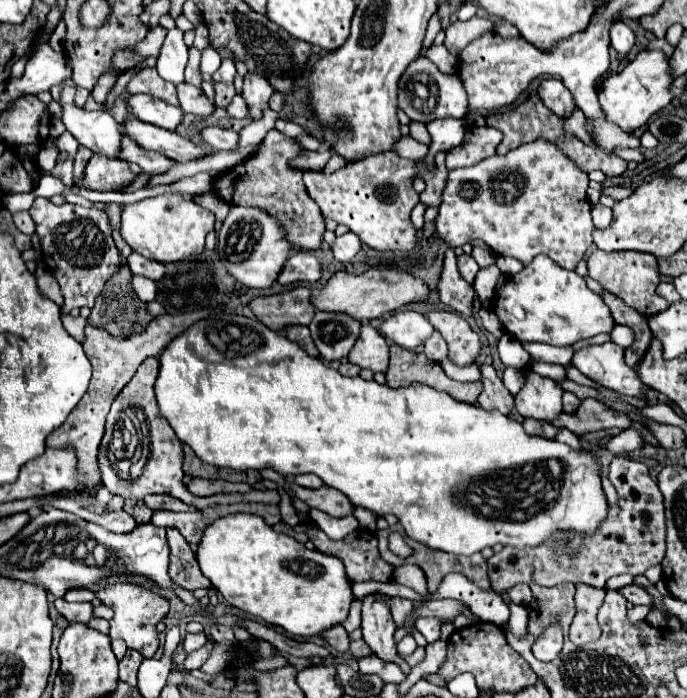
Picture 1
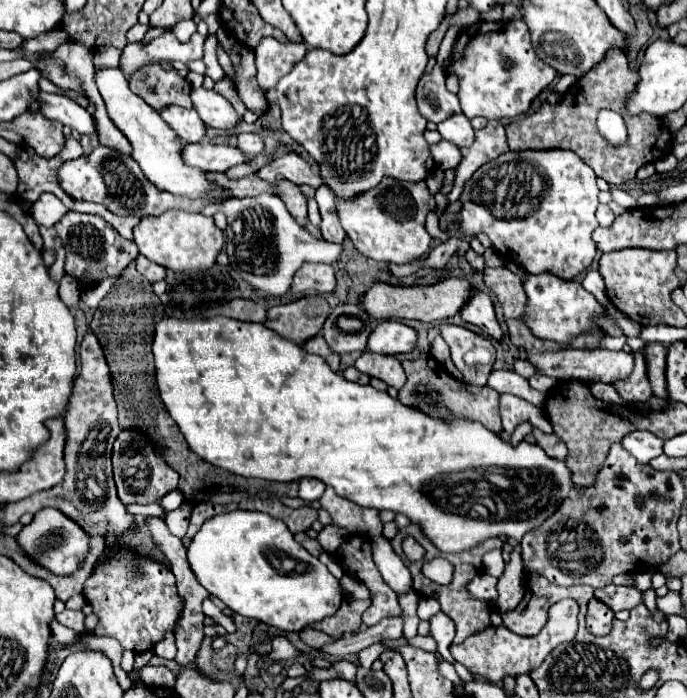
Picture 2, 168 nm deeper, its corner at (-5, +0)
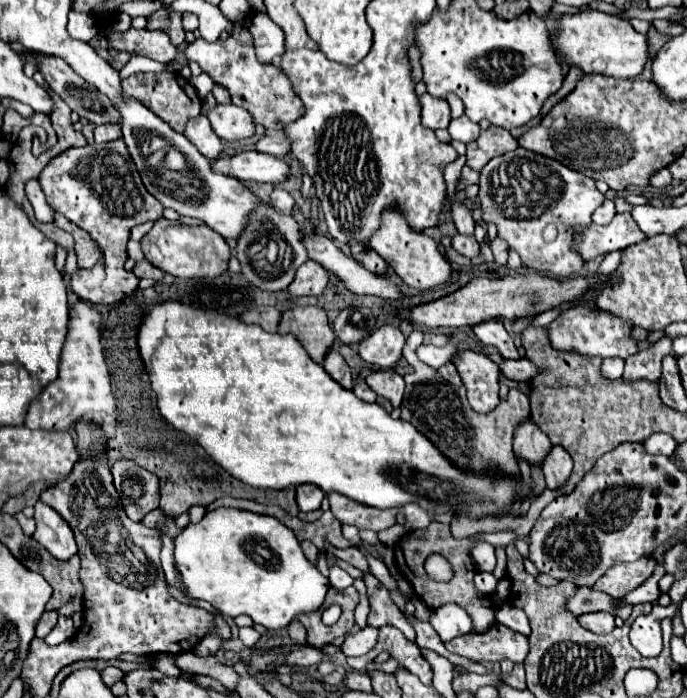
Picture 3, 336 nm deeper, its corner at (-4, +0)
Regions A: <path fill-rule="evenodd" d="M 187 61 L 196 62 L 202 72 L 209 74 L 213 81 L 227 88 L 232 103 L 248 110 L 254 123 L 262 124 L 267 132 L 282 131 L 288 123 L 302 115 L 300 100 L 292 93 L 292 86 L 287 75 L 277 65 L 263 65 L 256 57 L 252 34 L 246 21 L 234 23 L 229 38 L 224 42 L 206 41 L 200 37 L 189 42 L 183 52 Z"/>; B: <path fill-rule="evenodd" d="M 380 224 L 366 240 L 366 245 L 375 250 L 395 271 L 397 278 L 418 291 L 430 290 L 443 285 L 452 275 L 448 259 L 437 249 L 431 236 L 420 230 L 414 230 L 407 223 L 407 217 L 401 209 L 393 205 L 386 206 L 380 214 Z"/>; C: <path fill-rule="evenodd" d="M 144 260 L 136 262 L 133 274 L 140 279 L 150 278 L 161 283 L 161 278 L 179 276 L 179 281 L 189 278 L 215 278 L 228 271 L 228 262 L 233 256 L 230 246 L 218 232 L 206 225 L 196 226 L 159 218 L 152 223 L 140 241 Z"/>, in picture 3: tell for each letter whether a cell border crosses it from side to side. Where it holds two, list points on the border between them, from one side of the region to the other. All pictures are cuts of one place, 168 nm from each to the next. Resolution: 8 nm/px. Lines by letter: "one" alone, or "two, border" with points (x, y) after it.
A: one
B: one
C: two, border (144, 260), (147, 259), (162, 269), (167, 275)

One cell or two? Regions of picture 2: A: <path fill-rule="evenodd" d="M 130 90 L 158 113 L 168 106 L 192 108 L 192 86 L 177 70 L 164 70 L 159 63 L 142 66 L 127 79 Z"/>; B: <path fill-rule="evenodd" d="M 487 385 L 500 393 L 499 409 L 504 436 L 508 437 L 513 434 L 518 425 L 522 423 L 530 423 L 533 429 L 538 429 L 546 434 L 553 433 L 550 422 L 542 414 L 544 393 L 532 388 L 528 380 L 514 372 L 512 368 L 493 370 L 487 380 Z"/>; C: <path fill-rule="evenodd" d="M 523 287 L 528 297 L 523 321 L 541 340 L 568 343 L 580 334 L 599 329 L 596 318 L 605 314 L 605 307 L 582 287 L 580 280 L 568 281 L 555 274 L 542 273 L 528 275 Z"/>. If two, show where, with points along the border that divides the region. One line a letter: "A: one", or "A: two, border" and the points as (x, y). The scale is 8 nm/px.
A: one
B: two, border (500, 395), (504, 392), (509, 392), (522, 397), (542, 409)
C: one

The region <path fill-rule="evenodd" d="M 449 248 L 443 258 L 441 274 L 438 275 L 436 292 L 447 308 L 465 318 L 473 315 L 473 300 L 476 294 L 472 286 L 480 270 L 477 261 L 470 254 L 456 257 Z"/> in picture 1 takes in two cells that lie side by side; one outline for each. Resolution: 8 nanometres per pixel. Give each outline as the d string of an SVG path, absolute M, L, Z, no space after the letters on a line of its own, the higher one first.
M449 248L443 258L441 274L438 275L436 292L447 308L465 318L473 315L473 300L476 294L471 284L461 276L457 266L456 254Z
M461 254L461 256L456 257L456 259L461 276L463 276L467 283L472 285L473 281L475 281L476 274L478 274L480 270L477 261L470 254Z

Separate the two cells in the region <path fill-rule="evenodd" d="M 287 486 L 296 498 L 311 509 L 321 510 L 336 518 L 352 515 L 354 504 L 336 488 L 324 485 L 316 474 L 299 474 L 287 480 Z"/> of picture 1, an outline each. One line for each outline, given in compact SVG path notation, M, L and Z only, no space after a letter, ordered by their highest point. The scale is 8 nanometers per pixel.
M299 474L292 478L292 480L296 483L296 485L303 486L305 488L321 488L324 485L323 480L316 476L316 474Z
M292 479L287 480L287 486L291 488L294 496L302 500L309 508L321 510L329 516L339 518L352 515L354 511L354 504L351 504L349 498L336 488L327 485L316 489L299 487Z

